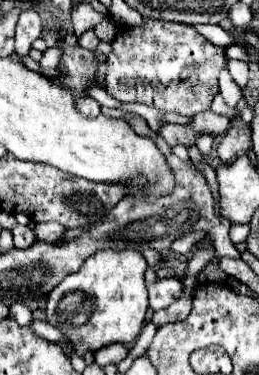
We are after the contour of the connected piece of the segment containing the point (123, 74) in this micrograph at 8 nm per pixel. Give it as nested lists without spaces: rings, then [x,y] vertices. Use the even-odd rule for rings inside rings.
[[[146,20],[144,26],[124,28],[112,42],[112,52],[106,60],[104,90],[120,102],[142,102],[164,112],[192,118],[198,112],[210,110],[218,94],[218,76],[224,66],[224,48],[220,50],[220,46],[210,44],[194,28],[180,22]],[[188,66],[202,68],[202,76],[180,80],[180,70]]]

